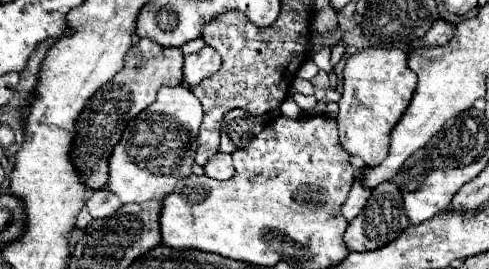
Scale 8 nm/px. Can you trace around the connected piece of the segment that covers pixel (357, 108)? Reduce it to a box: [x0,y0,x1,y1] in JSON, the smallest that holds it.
[336,48,416,166]

